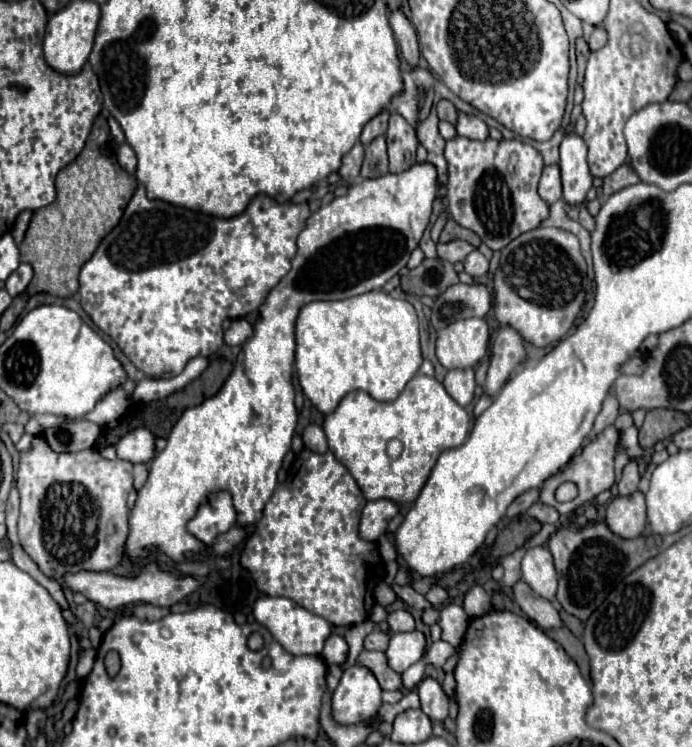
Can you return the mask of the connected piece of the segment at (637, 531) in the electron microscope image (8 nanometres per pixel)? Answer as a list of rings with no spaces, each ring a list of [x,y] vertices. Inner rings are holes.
[[[633,492],[631,496],[617,496],[607,504],[605,516],[607,528],[625,538],[639,538],[645,530],[645,496],[641,492]]]

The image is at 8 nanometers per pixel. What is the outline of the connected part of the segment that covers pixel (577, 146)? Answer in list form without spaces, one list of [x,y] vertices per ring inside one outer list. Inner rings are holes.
[[[565,134],[561,142],[561,182],[563,182],[563,200],[569,206],[579,206],[585,200],[587,190],[593,186],[593,176],[587,166],[587,148],[583,138],[577,134]]]

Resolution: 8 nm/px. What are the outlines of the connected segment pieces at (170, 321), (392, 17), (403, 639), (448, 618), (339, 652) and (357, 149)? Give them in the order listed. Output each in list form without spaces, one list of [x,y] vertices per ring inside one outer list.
[[[139,184],[121,222],[101,240],[97,252],[81,268],[81,306],[139,370],[149,376],[177,376],[191,358],[211,356],[223,344],[221,324],[225,318],[243,318],[255,312],[267,292],[289,272],[291,258],[297,252],[295,238],[309,214],[305,202],[279,204],[259,194],[245,212],[233,218],[217,218],[163,200],[149,200],[145,186]]]
[[[401,8],[397,10],[389,10],[389,24],[393,28],[393,34],[397,38],[397,44],[401,48],[403,58],[411,64],[417,66],[419,60],[419,44],[417,44],[417,32],[413,28],[413,24],[409,22],[409,18],[403,14]]]
[[[419,630],[399,632],[399,634],[391,634],[391,642],[385,654],[387,654],[389,666],[395,672],[405,672],[411,664],[423,658],[425,648],[427,648],[427,638],[423,632]]]
[[[459,604],[443,606],[439,616],[441,616],[439,626],[441,626],[441,632],[443,632],[441,638],[447,640],[451,646],[459,646],[467,628],[469,628],[471,618],[467,616],[467,612]]]
[[[333,634],[333,636],[329,636],[329,640],[325,640],[325,648],[323,648],[321,656],[327,664],[341,666],[347,660],[347,650],[349,648],[347,648],[345,638],[339,634]]]
[[[355,144],[345,156],[343,156],[343,164],[339,168],[339,176],[345,184],[353,184],[359,178],[359,170],[361,170],[361,162],[363,162],[363,144]]]

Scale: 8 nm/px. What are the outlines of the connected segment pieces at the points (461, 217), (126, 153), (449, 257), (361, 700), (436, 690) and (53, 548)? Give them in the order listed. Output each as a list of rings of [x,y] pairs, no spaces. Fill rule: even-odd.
[[[457,136],[447,142],[445,160],[449,166],[447,210],[451,218],[475,232],[493,252],[549,218],[549,204],[537,192],[543,158],[531,144],[493,138],[479,142]]]
[[[121,144],[119,146],[117,158],[119,158],[119,164],[121,164],[121,168],[125,172],[135,174],[135,170],[137,170],[137,156],[135,156],[135,152],[133,152],[133,148],[129,144]]]
[[[453,240],[447,244],[437,244],[437,256],[441,260],[447,260],[451,264],[455,262],[463,262],[467,258],[467,254],[471,254],[475,248],[469,242],[463,240]]]
[[[361,664],[349,666],[333,692],[333,718],[339,724],[359,724],[381,708],[381,686]]]
[[[423,678],[419,688],[419,698],[421,698],[421,710],[431,718],[431,720],[447,720],[449,718],[449,696],[441,688],[441,684],[433,678]]]
[[[33,436],[31,448],[19,452],[17,488],[21,496],[19,514],[19,542],[39,570],[61,582],[65,574],[77,574],[81,570],[109,572],[125,554],[125,540],[129,536],[129,512],[125,506],[127,494],[133,488],[131,476],[133,464],[127,460],[107,460],[97,450],[85,452],[53,452],[43,436]]]

